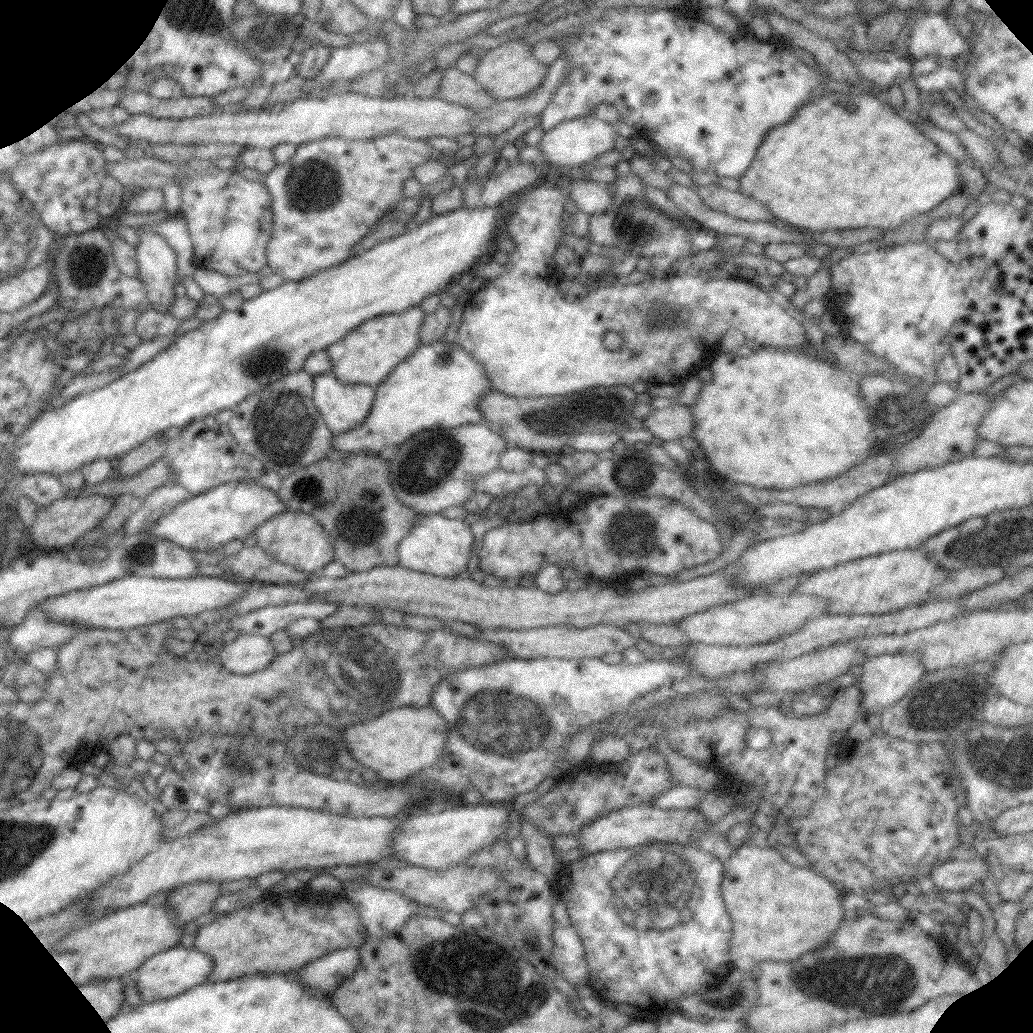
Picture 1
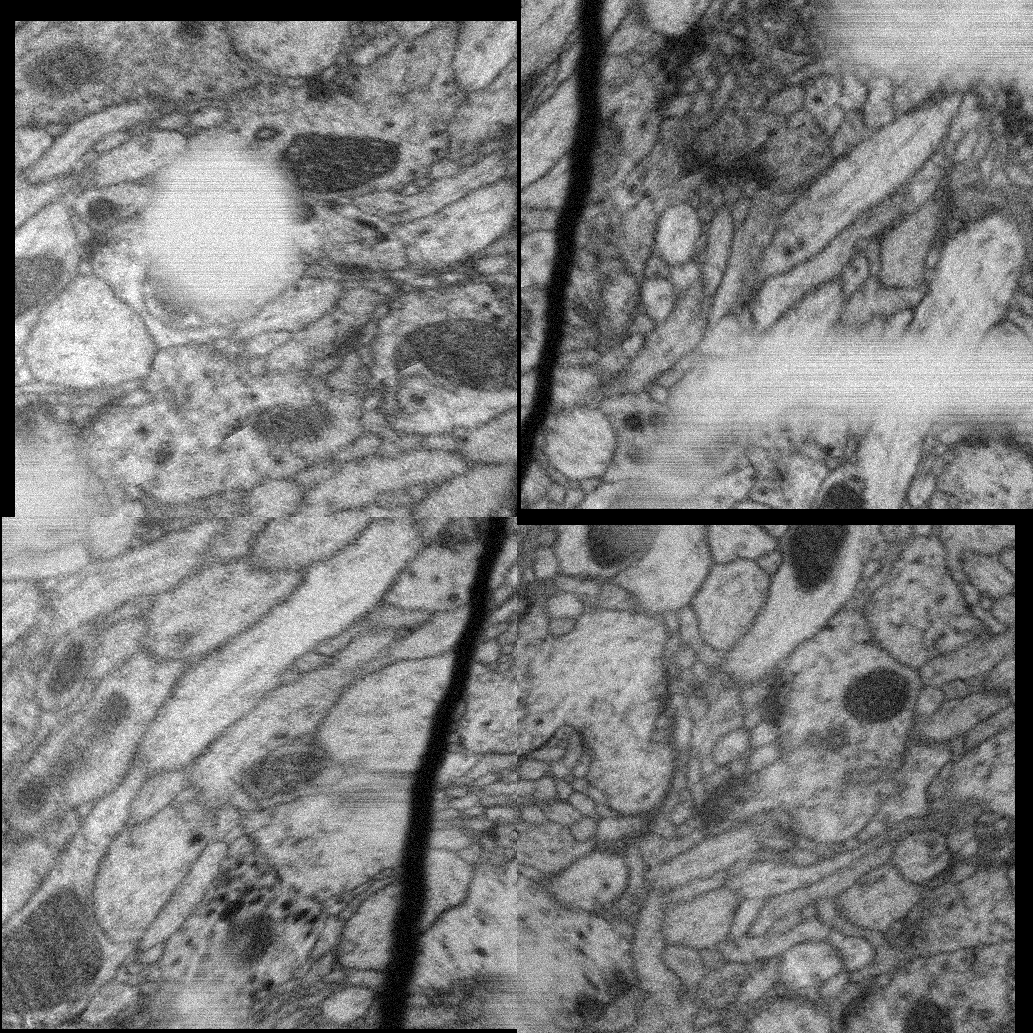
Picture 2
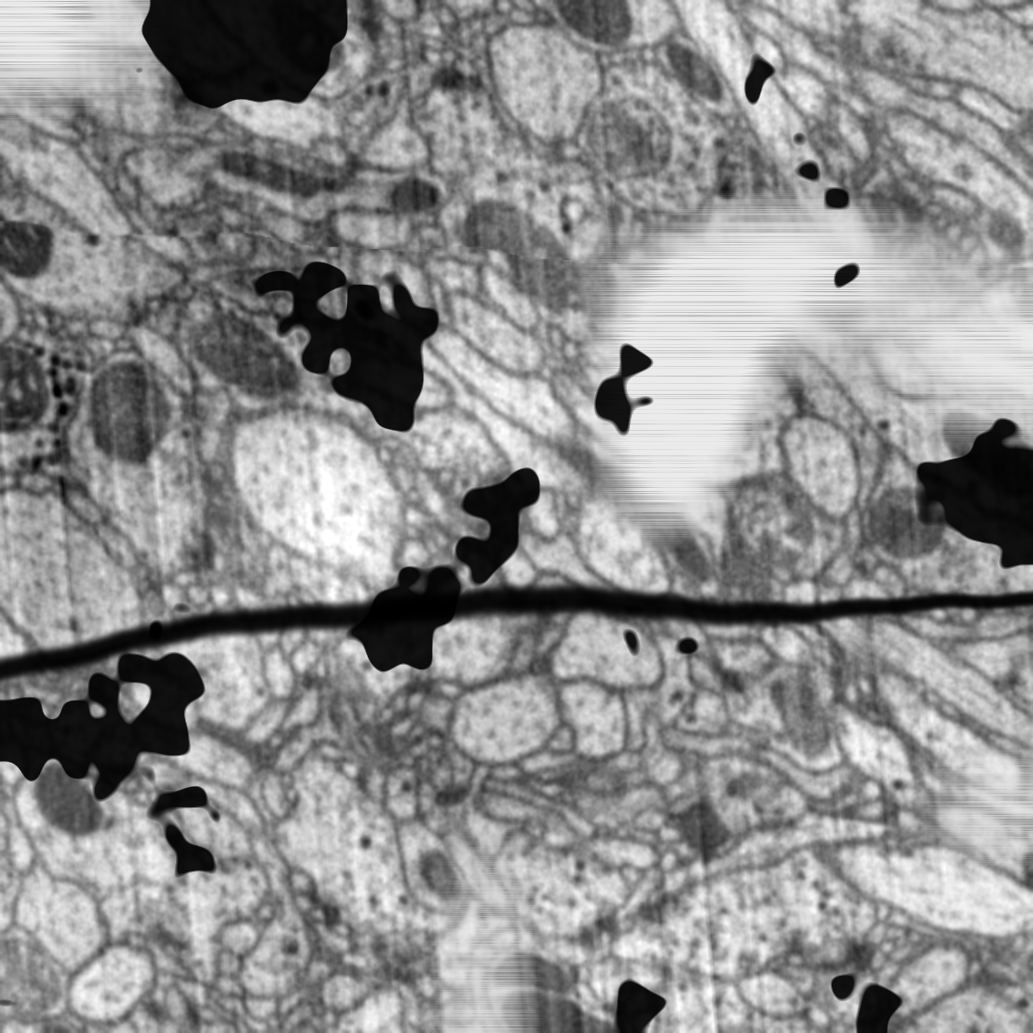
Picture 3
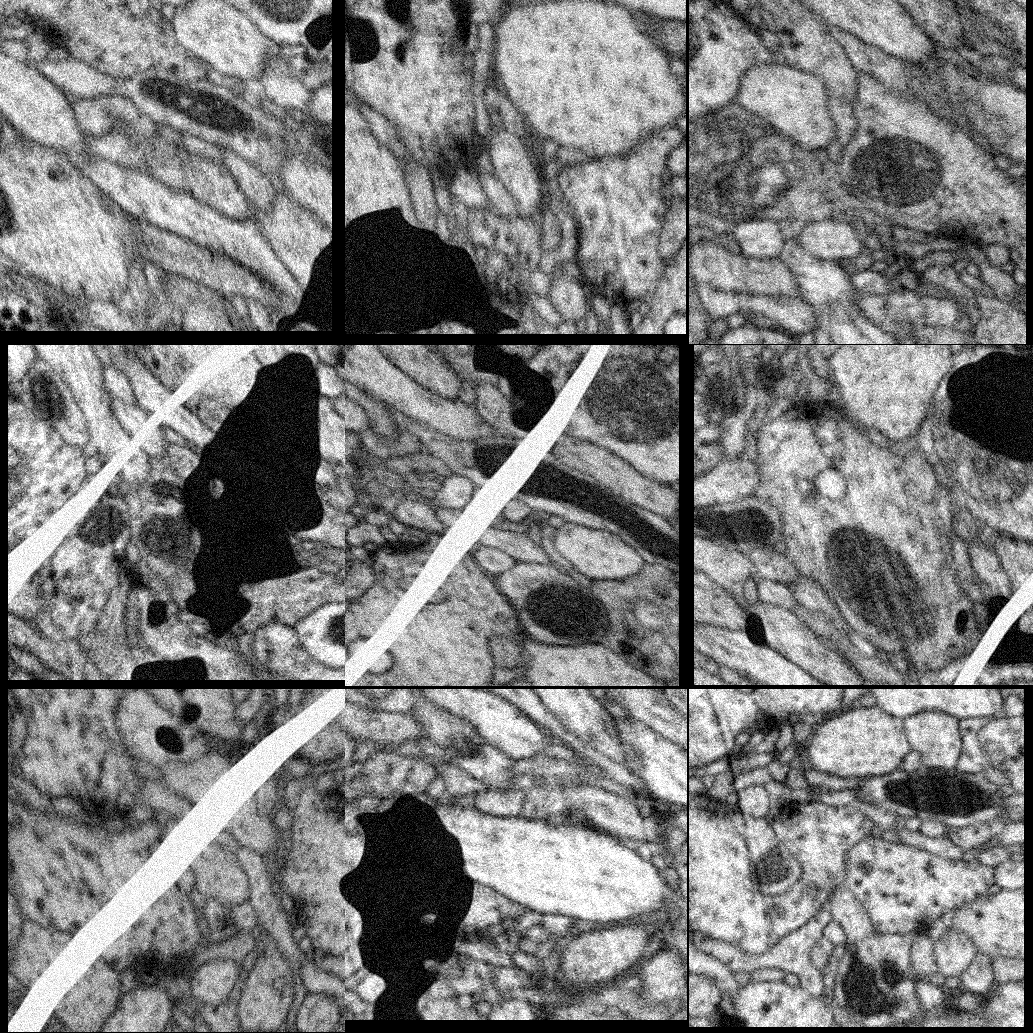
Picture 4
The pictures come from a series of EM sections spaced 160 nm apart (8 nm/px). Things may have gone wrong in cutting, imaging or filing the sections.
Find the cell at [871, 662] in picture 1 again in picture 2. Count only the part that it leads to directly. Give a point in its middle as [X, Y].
[117, 517]

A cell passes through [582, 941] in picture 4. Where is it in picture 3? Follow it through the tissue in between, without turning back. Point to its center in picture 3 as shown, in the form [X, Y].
[944, 969]

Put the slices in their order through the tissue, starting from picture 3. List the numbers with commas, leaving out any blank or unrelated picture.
3, 4, 2, 1

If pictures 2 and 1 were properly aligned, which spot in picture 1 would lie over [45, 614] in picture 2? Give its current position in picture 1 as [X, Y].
[969, 649]

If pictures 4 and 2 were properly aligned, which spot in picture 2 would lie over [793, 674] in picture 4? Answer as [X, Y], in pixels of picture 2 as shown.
[385, 522]

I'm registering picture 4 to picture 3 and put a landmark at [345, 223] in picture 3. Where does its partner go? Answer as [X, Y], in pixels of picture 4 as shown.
[699, 555]

